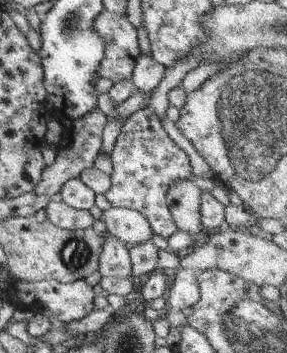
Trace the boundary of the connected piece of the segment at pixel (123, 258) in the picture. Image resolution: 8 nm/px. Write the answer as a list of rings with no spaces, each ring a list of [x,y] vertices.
[[[107,231],[102,235],[102,248],[97,261],[97,270],[102,277],[129,278],[131,264],[128,247],[113,238]]]

